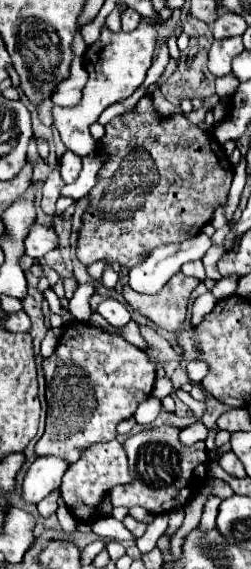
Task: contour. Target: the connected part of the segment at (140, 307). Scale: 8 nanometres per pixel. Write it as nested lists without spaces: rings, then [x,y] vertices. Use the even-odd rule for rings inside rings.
[[[181,271],[175,273],[165,287],[155,295],[135,293],[127,283],[123,285],[123,299],[141,315],[147,315],[157,327],[167,331],[179,331],[185,321],[187,301],[199,279],[187,277]]]

